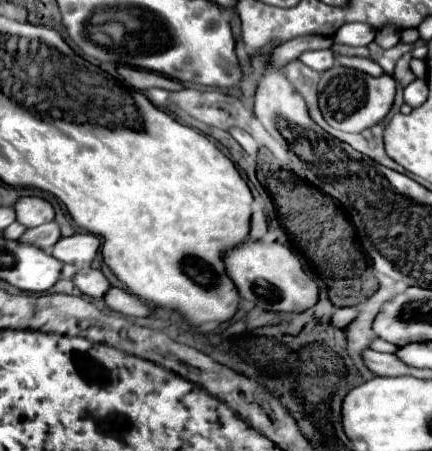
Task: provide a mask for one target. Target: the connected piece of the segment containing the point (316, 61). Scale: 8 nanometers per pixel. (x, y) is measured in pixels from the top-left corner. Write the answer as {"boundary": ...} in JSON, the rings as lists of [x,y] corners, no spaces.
{"boundary":[[[307,50],[299,56],[299,60],[317,72],[325,72],[335,66],[335,58],[331,50]]]}

